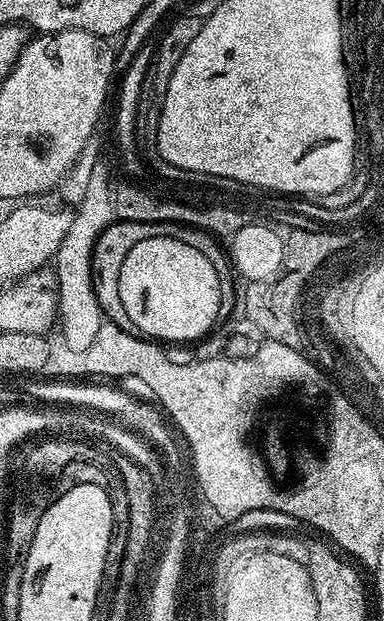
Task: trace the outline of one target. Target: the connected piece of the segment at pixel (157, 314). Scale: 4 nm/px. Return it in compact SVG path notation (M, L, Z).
M168 236L137 242L121 266L120 296L126 313L142 335L163 340L195 340L215 324L223 292L213 262L201 250Z

